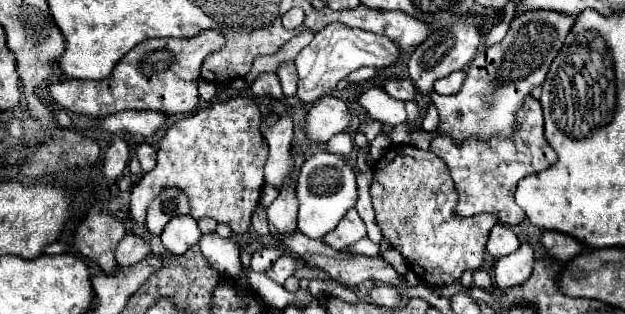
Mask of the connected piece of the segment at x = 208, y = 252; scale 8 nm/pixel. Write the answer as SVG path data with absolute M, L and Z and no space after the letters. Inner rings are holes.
M216 232L204 234L198 242L204 258L218 270L222 276L238 278L240 272L246 272L240 262L240 244L232 238L220 238Z

